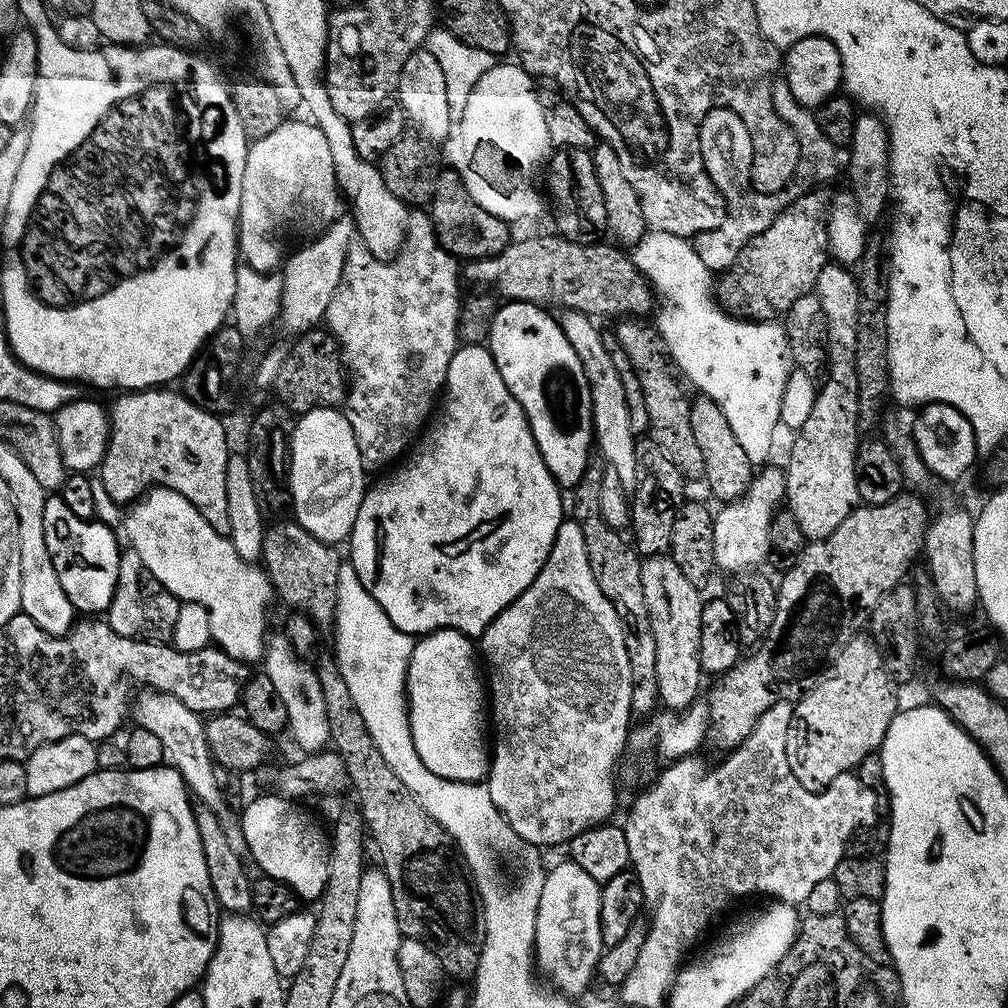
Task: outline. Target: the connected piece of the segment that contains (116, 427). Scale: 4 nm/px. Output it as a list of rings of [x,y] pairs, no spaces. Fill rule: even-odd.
[[[164,386],[147,390],[132,390],[120,394],[110,404],[110,431],[104,461],[100,463],[98,477],[105,484],[106,493],[117,506],[128,506],[141,499],[153,486],[163,486],[182,494],[214,526],[216,532],[228,534],[229,515],[226,514],[226,466],[230,455],[228,436],[219,415],[198,407],[179,391],[167,392]]]

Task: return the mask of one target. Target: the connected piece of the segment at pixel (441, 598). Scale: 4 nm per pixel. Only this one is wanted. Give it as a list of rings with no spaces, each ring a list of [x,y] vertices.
[[[461,343],[457,347],[454,358],[450,358],[450,366],[446,370],[442,399],[430,423],[423,429],[422,435],[424,437],[421,440],[419,437],[411,451],[403,457],[404,465],[397,472],[390,473],[385,480],[378,481],[373,488],[371,485],[365,491],[362,506],[358,510],[358,518],[352,527],[350,563],[354,566],[362,586],[366,586],[366,590],[374,598],[374,602],[378,602],[382,610],[386,610],[386,618],[390,618],[390,622],[394,622],[394,626],[398,626],[398,630],[402,630],[407,636],[419,638],[440,628],[453,628],[469,638],[479,638],[488,629],[492,619],[502,610],[506,610],[510,602],[521,596],[542,570],[554,538],[558,534],[558,526],[566,518],[566,500],[564,502],[560,497],[561,485],[557,484],[550,474],[534,442],[534,434],[530,430],[522,406],[516,401],[514,394],[510,394],[506,382],[502,382],[502,374],[494,362],[492,352],[484,344]]]

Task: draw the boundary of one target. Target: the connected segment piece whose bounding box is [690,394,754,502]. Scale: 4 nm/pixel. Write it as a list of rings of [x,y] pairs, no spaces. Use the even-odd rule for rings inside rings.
[[[697,395],[697,400],[691,401],[690,430],[694,430],[694,439],[698,441],[698,447],[702,450],[704,459],[703,483],[708,483],[708,488],[720,499],[720,502],[737,500],[748,488],[754,477],[754,466],[750,458],[746,458],[746,450],[742,450],[738,438],[734,438],[734,430],[730,430],[730,422],[726,422],[726,414],[708,396]]]

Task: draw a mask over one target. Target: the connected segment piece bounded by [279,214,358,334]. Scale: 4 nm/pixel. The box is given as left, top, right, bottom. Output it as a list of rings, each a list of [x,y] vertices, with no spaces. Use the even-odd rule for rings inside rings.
[[[341,214],[317,236],[320,237],[310,241],[305,248],[298,249],[293,256],[291,253],[282,264],[284,288],[279,319],[284,320],[285,326],[292,331],[292,334],[306,332],[324,320],[326,310],[331,306],[334,294],[338,290],[348,249],[352,247],[358,236],[356,221],[351,215]]]

